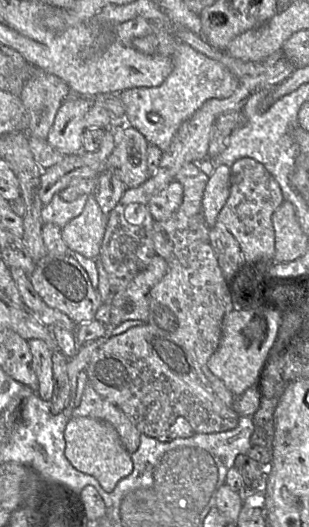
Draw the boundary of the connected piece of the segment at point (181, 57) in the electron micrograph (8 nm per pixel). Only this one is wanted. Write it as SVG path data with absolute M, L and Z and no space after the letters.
M179 40L172 59L174 68L160 86L132 88L120 93L120 98L126 109L125 120L123 121L125 125L137 129L150 145L155 145L162 151L168 149L180 126L188 120L204 102L214 98L228 98L240 84L238 79L222 63L196 51L181 40Z

